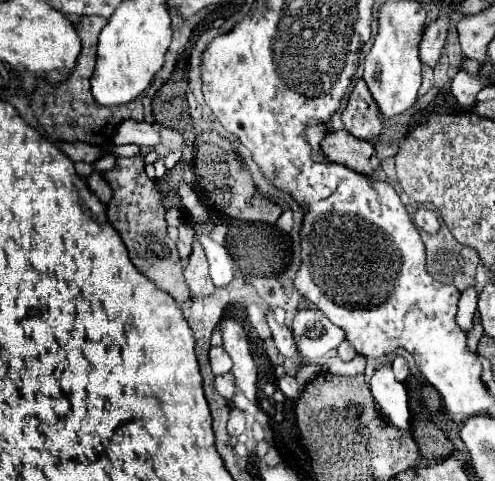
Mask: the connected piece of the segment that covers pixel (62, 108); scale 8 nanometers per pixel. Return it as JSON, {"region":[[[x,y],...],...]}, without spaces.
{"region":[[[86,16],[78,26],[78,34],[82,38],[82,52],[80,58],[76,62],[74,72],[68,76],[68,82],[64,82],[64,86],[56,86],[56,90],[44,90],[44,86],[40,86],[40,90],[36,90],[36,94],[32,94],[32,110],[38,118],[38,122],[42,124],[42,128],[54,138],[54,140],[64,140],[64,142],[88,142],[94,146],[102,146],[106,142],[112,140],[112,130],[122,122],[122,120],[142,120],[142,102],[140,98],[132,100],[130,104],[124,106],[114,106],[114,108],[104,108],[104,106],[96,106],[96,102],[92,102],[92,94],[90,94],[90,76],[96,64],[96,42],[98,42],[98,34],[104,28],[108,20],[100,18],[100,16]]]}

